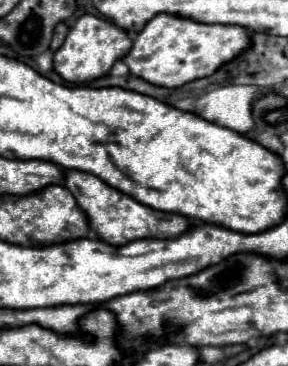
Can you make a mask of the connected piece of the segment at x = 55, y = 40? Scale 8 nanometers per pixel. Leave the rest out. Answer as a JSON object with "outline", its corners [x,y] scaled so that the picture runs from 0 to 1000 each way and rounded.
{"outline":[[[222,63],[194,68],[194,79],[188,79],[188,101],[181,101],[181,123],[174,123],[181,139],[201,139],[201,134],[208,134],[208,123],[215,123],[222,107],[229,107],[229,90],[236,90],[236,74],[229,74]]]}

